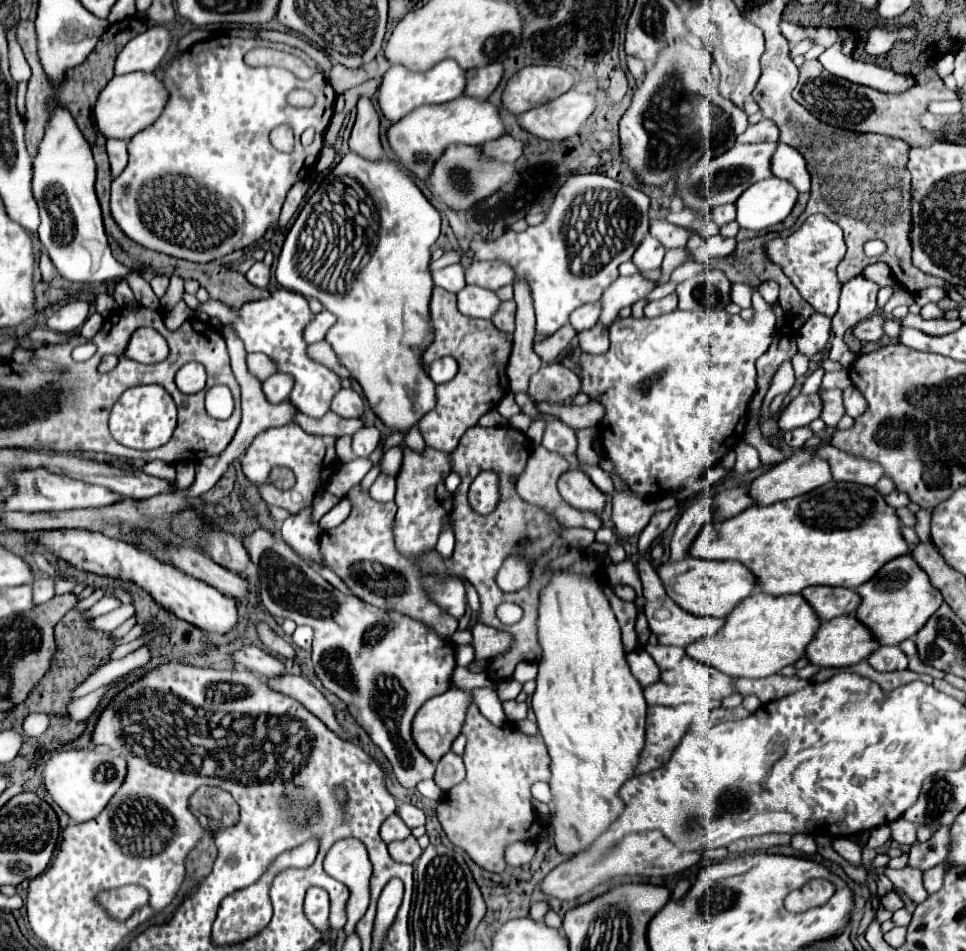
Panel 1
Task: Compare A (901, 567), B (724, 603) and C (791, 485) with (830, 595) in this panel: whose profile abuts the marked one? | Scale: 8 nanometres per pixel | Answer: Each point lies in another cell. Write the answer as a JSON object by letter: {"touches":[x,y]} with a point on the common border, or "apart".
{"A":{"touches":[859,602]},"B":"apart","C":"apart"}

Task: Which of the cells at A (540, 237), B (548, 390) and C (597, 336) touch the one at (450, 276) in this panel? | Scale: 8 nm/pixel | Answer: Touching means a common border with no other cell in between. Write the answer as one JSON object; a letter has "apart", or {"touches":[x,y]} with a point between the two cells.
{"A":"apart","B":"apart","C":"apart"}

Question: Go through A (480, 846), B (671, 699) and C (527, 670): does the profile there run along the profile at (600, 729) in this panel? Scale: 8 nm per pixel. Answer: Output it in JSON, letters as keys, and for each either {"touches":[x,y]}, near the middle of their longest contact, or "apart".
{"A":{"touches":[548,754]},"B":{"touches":[644,697]},"C":{"touches":[536,671]}}

